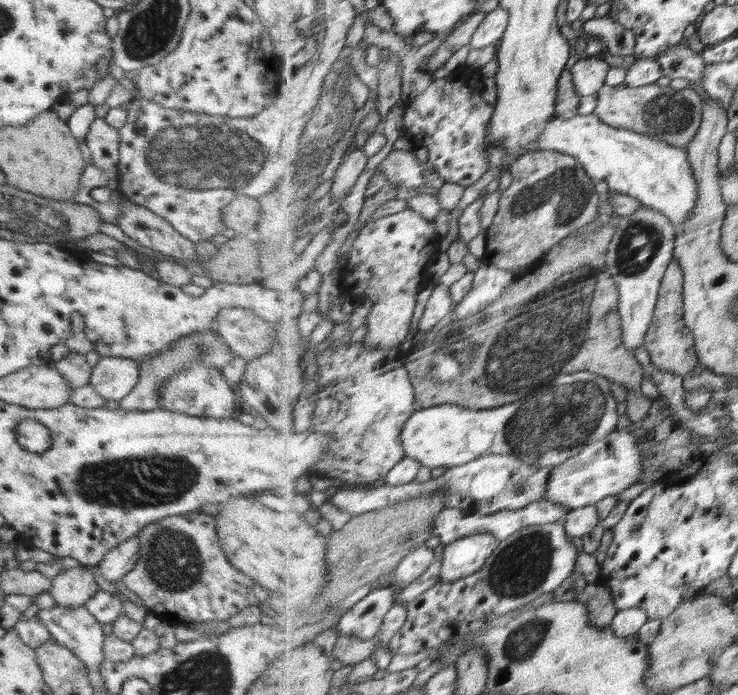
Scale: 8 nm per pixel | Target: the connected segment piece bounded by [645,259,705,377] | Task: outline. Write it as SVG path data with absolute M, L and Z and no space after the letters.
M674 259L664 278L655 312L654 322L648 331L645 347L650 351L653 363L663 371L672 371L688 376L698 366L705 366L697 353L695 334L687 326L685 318L685 272Z

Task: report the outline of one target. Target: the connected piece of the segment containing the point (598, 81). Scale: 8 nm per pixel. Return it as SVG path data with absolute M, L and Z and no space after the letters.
M588 58L574 65L571 72L574 75L577 91L582 96L598 94L607 84L610 74L610 64L600 58Z

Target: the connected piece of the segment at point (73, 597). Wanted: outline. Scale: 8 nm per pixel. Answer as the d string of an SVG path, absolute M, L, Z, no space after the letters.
M79 565L75 568L64 569L51 581L49 594L60 608L82 608L100 588L94 579L96 567Z

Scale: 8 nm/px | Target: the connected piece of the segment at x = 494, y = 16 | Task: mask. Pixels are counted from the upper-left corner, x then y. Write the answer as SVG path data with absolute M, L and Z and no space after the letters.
M499 6L496 10L488 14L480 29L471 42L472 49L484 49L488 46L496 46L503 42L508 28L511 24L511 12L508 9Z

